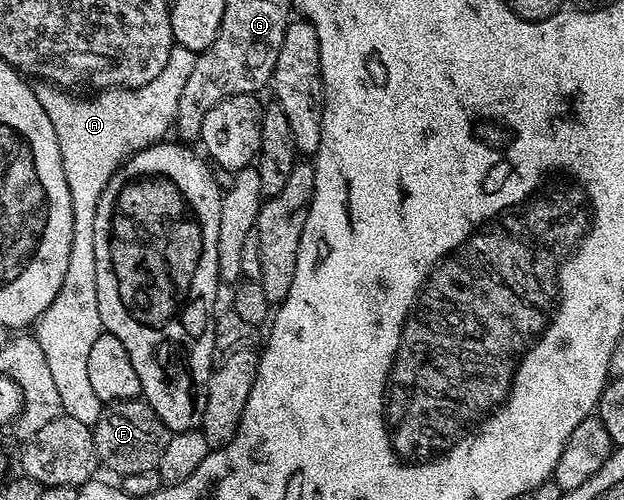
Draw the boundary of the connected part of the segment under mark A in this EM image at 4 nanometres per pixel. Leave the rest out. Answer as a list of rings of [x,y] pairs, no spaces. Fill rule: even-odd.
[[[179,45],[173,46],[170,61],[166,61],[166,69],[141,87],[113,87],[95,92],[93,99],[79,99],[76,93],[69,93],[54,83],[40,81],[34,90],[42,109],[48,111],[50,121],[56,124],[58,149],[62,153],[62,169],[70,176],[73,188],[72,207],[74,209],[74,241],[70,241],[70,261],[66,264],[66,277],[62,277],[62,287],[58,289],[58,297],[42,312],[34,324],[34,336],[42,347],[50,368],[51,379],[58,389],[63,414],[74,417],[74,421],[82,421],[82,425],[93,428],[98,417],[104,412],[105,404],[94,393],[90,385],[90,372],[86,370],[86,361],[90,357],[90,345],[98,341],[102,333],[102,317],[98,313],[98,269],[94,269],[94,213],[98,201],[102,197],[102,189],[110,181],[110,177],[128,160],[142,149],[152,147],[165,138],[167,131],[173,130],[178,111],[178,97],[182,97],[182,89],[190,73],[194,73],[194,61],[197,52]]]

